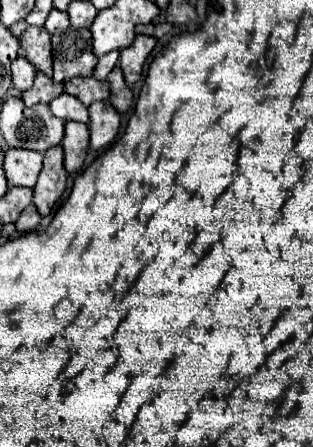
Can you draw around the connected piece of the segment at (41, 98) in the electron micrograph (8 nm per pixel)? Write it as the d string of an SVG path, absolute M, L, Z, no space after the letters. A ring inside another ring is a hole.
M38 70L36 78L34 78L34 86L22 94L22 100L28 106L40 104L40 102L48 104L50 100L54 100L56 96L62 94L62 86L64 84L56 84L52 78L48 78L44 72Z

